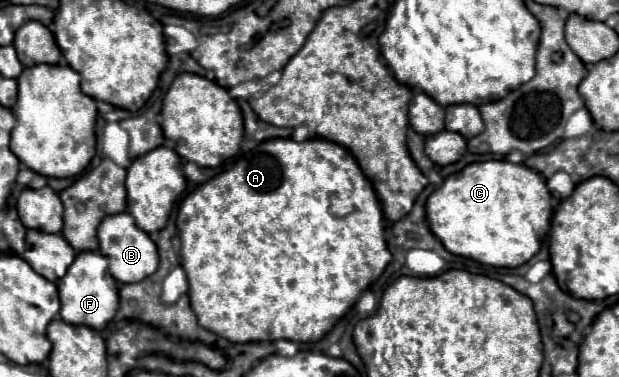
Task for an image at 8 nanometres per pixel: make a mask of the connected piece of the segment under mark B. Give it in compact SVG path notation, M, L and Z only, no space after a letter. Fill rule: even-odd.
M124 211L118 215L106 217L98 229L98 241L100 241L100 253L110 259L108 269L118 283L136 283L156 271L156 265L158 265L156 245L148 237L148 233L136 227L134 217L130 213Z

